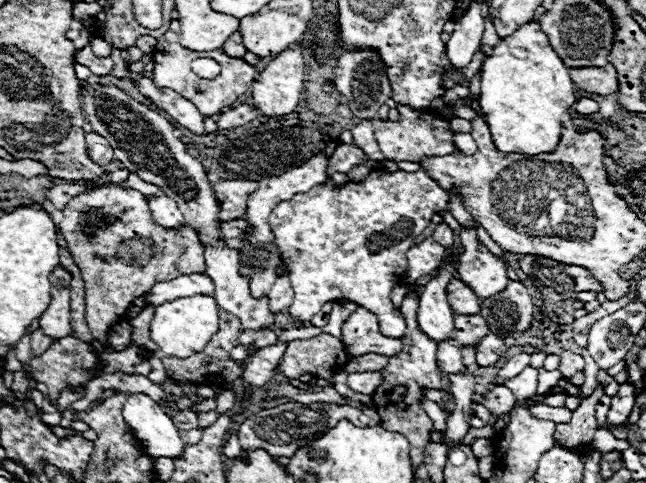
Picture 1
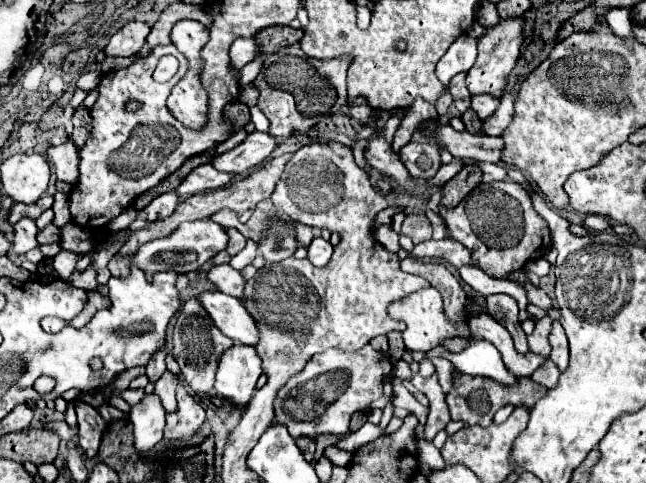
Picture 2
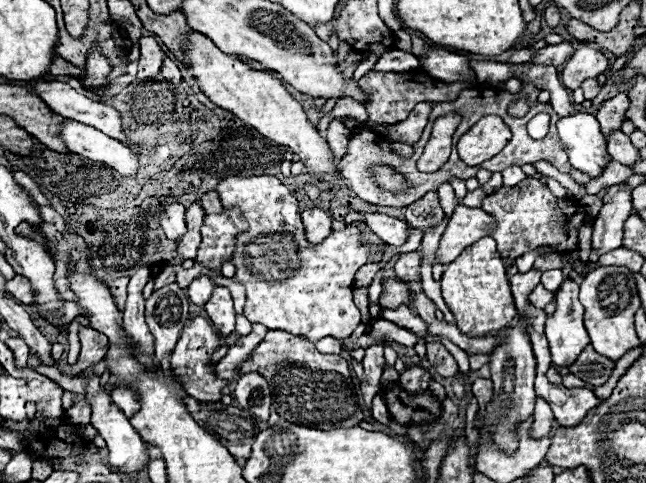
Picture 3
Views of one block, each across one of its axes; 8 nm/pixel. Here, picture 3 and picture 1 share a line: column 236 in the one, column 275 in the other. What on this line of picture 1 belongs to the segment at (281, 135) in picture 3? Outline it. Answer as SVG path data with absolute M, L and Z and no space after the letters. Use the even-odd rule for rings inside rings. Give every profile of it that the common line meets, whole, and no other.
M288 48L284 52L280 52L278 56L274 56L274 60L264 68L264 72L260 72L258 80L252 86L252 96L250 96L250 104L256 106L260 110L262 116L286 116L290 112L296 110L300 98L302 98L302 90L304 90L304 60L302 60L302 52L300 48Z

